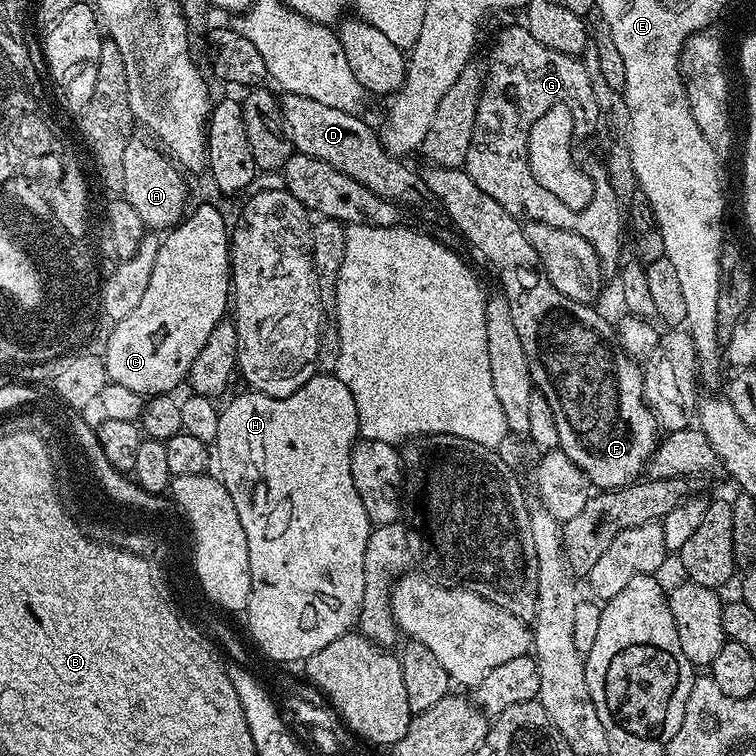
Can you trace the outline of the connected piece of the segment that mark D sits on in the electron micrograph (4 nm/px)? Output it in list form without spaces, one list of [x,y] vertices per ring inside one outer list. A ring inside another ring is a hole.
[[[293,92],[281,95],[279,101],[284,128],[296,152],[313,156],[322,162],[330,162],[330,166],[342,170],[342,174],[350,174],[350,178],[362,182],[374,190],[374,194],[392,200],[395,204],[413,204],[416,208],[424,208],[433,203],[423,175],[407,168],[404,165],[407,163],[401,157],[390,155],[382,146],[377,129],[359,120],[361,117],[357,113],[334,110],[334,106],[314,102],[314,98],[304,98]]]

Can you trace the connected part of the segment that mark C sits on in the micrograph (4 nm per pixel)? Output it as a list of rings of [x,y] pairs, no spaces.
[[[200,204],[196,209],[194,208],[161,239],[160,249],[154,258],[154,270],[150,273],[150,283],[146,285],[146,295],[142,297],[141,304],[131,314],[126,314],[126,318],[113,323],[112,332],[106,337],[108,345],[102,349],[109,381],[118,386],[126,386],[129,390],[134,390],[145,398],[175,393],[177,391],[175,388],[187,381],[188,371],[194,366],[194,358],[198,358],[202,346],[206,346],[206,338],[210,338],[210,334],[214,334],[214,326],[218,326],[221,320],[225,319],[227,312],[224,311],[227,308],[229,311],[230,308],[230,224],[224,221],[223,214],[212,204]]]

